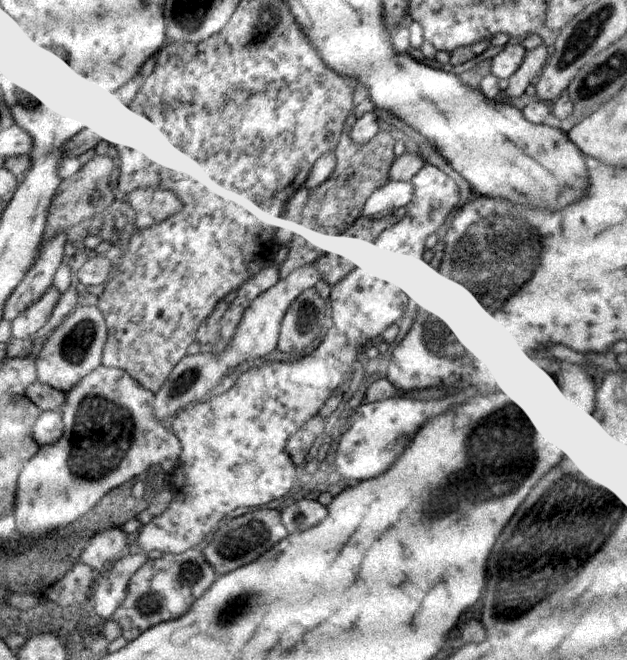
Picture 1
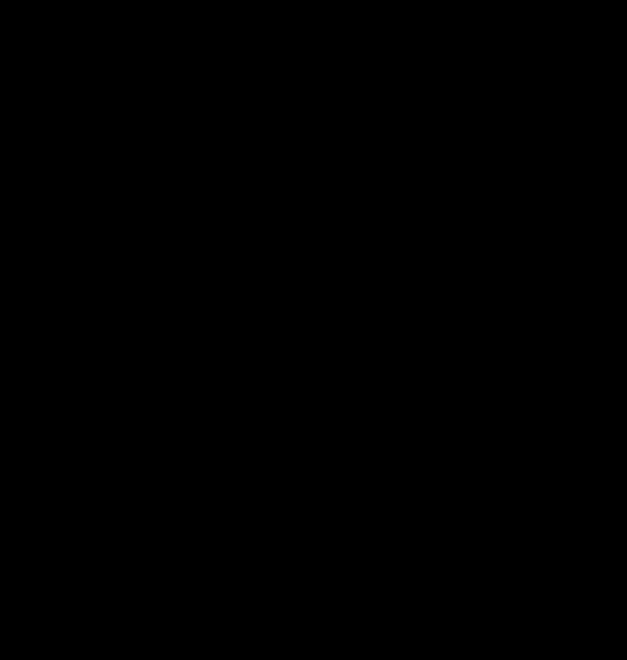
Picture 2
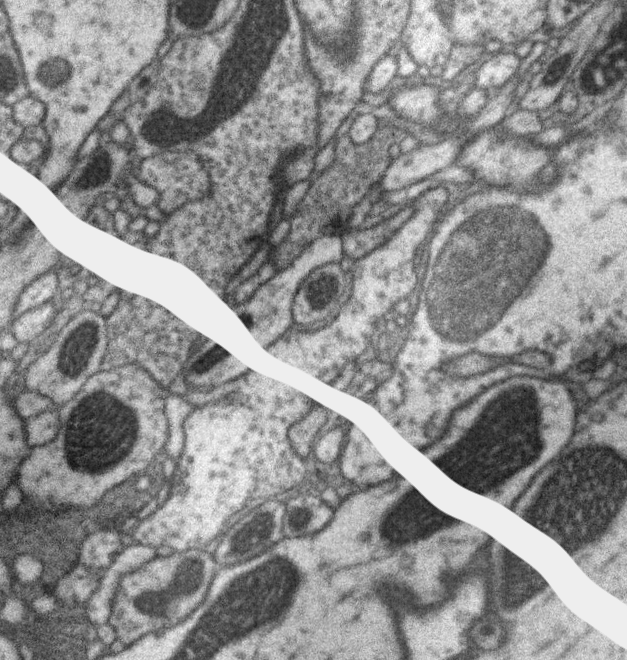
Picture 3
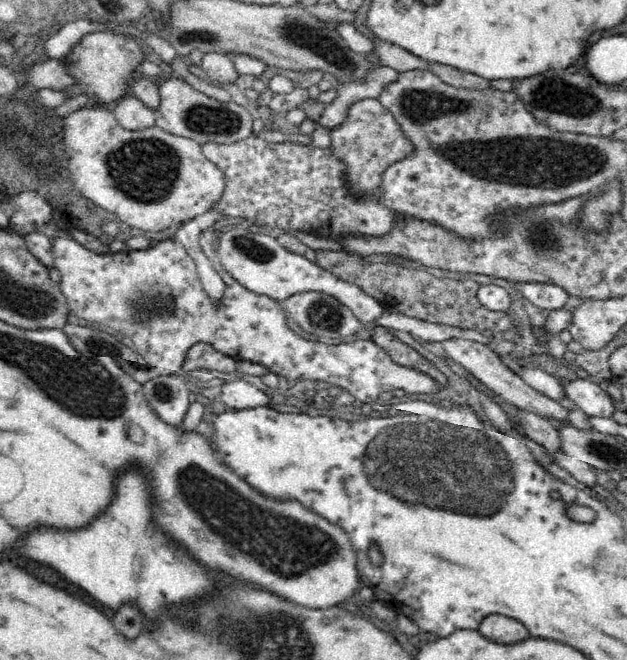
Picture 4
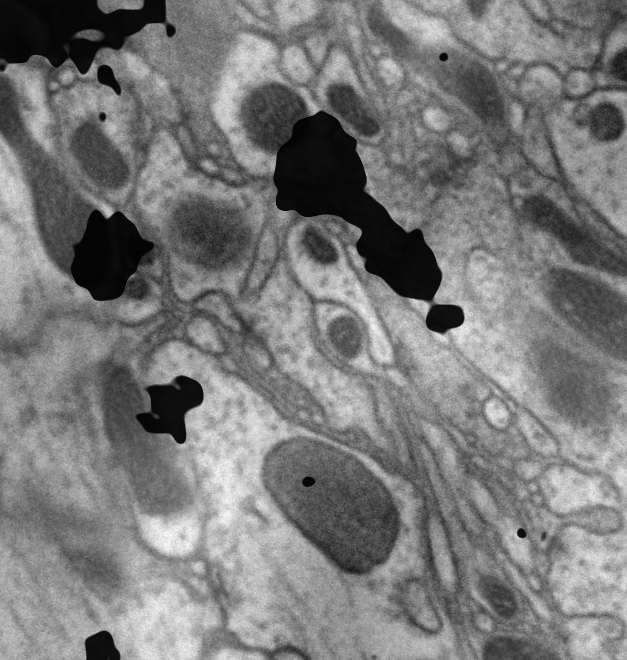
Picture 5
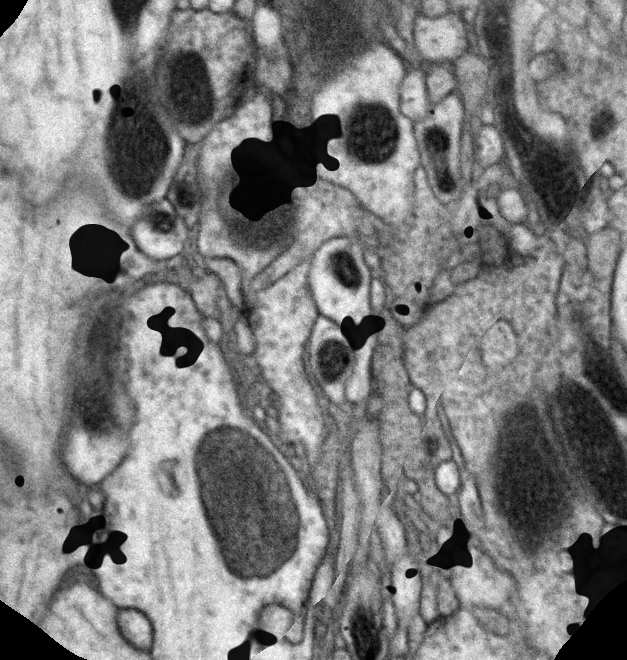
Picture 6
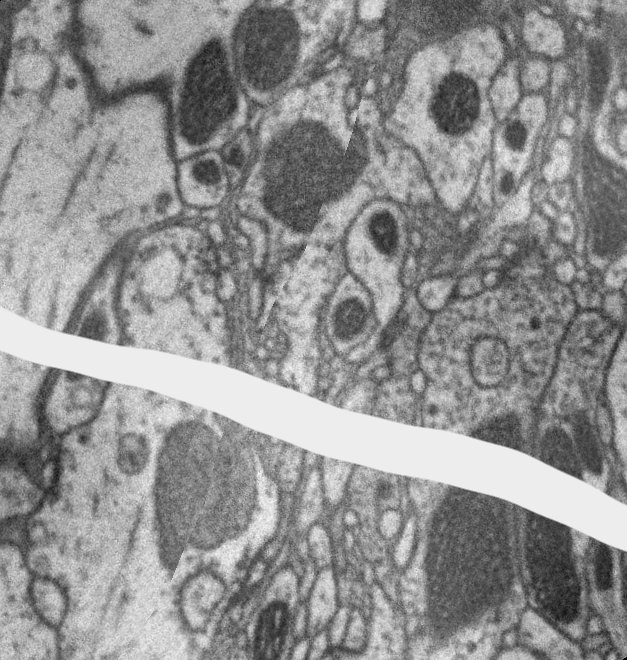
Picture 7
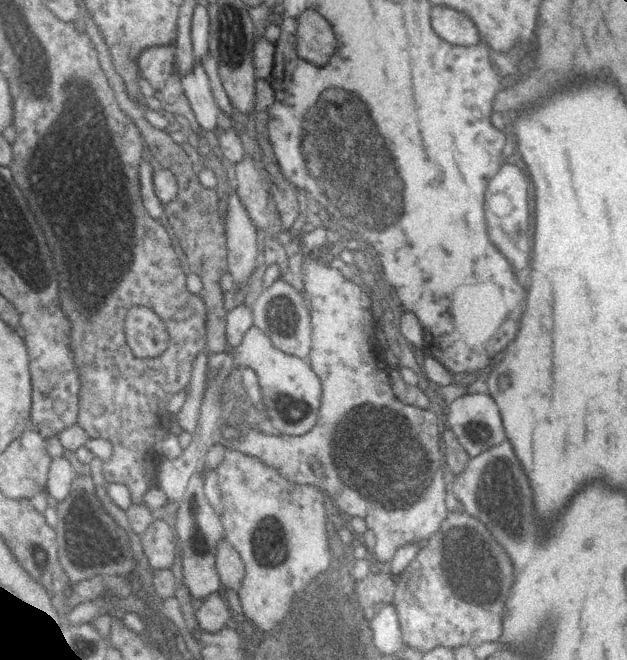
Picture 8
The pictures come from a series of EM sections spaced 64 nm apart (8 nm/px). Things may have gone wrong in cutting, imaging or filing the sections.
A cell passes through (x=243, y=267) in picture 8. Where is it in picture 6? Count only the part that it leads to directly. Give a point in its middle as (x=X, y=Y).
(x=363, y=460)

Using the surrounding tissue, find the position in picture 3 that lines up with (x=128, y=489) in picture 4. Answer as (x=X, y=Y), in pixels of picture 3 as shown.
(x=374, y=590)

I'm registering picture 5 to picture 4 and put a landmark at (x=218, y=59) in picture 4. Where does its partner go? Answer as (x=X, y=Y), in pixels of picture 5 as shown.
(x=394, y=63)

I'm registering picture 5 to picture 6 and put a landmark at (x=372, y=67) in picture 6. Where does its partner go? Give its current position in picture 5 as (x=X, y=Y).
(x=250, y=57)

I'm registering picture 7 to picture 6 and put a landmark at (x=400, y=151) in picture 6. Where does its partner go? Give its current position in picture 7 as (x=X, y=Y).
(x=475, y=132)

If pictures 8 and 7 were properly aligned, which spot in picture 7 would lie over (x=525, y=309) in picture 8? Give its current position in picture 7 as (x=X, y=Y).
(x=113, y=255)

